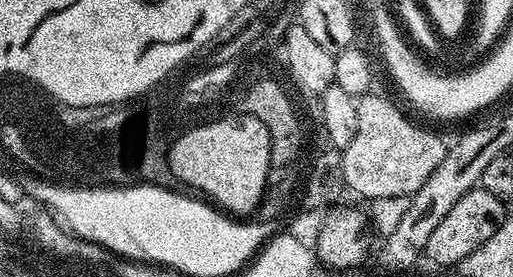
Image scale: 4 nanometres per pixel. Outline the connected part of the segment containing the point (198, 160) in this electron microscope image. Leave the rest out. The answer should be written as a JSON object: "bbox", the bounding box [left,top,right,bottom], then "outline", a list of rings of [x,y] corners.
{"bbox":[170,119,270,217],"outline":[[[252,119],[210,125],[208,131],[195,131],[188,139],[178,140],[170,161],[185,188],[193,187],[201,191],[196,192],[201,196],[209,195],[204,197],[233,216],[248,217],[259,206],[268,185],[270,133]]]}

